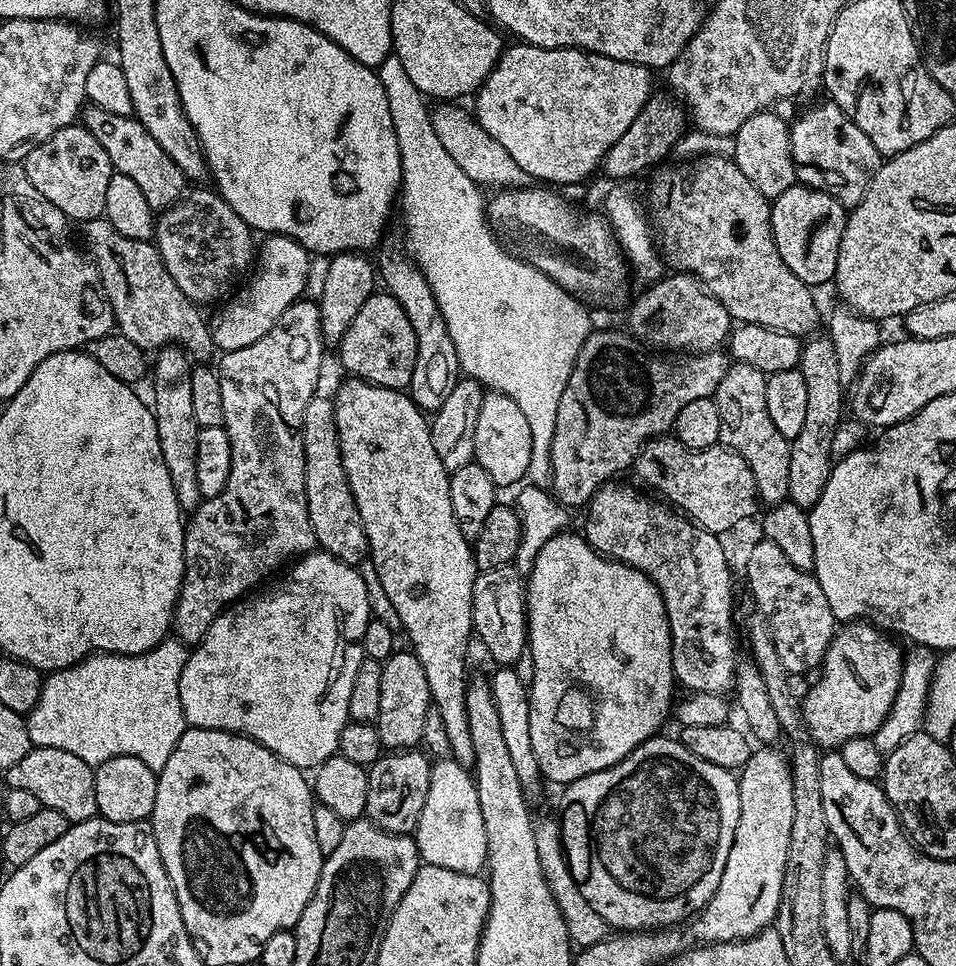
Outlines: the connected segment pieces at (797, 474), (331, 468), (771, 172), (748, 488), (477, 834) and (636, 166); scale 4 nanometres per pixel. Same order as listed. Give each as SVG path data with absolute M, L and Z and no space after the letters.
M816 334L803 341L798 369L806 382L807 405L802 430L790 440L788 499L800 508L811 510L818 498L822 498L822 490L826 490L826 482L832 473L834 434L846 416L846 385L838 378L838 354L834 354L834 346L827 335Z
M323 394L312 397L306 406L306 414L302 414L300 433L304 439L304 461L306 462L306 506L310 510L310 526L314 526L317 545L329 552L343 564L359 566L369 559L366 526L362 526L362 514L358 514L358 506L354 502L354 494L350 490L350 482L346 478L346 470L342 466L342 454L336 429L336 406Z
M765 110L754 114L754 118L746 118L735 134L736 145L732 156L738 170L758 186L758 190L769 198L786 194L790 186L797 183L796 167L792 161L792 147L790 146L790 124L786 119L775 116L775 111Z
M665 434L649 440L636 455L635 472L635 479L645 489L663 498L707 532L725 534L756 512L758 497L754 474L739 454L723 446L688 448L680 440Z
M440 758L433 763L430 790L418 818L414 833L416 849L425 864L446 866L446 870L479 873L488 858L488 835L484 829L482 806L478 806L478 790L473 773L456 760Z
M659 94L649 96L638 118L630 122L630 130L626 130L626 134L622 134L622 138L618 138L618 142L614 142L614 146L610 146L610 150L604 155L602 172L605 172L610 179L616 180L612 182L628 182L624 180L646 171L651 164L659 165L661 163L659 160L667 152L671 153L681 136L685 135L685 109L671 95L668 96L659 96Z

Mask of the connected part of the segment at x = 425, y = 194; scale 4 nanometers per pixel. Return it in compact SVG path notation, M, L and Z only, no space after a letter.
M387 56L376 73L386 91L394 134L398 138L401 169L398 200L406 216L407 255L415 260L426 282L430 282L430 290L434 290L438 310L442 310L442 318L446 318L446 330L450 330L454 350L458 350L461 373L480 381L485 389L514 398L518 410L522 410L530 426L532 449L527 483L519 489L521 492L514 501L514 507L520 514L520 545L514 566L526 574L532 568L541 546L569 527L569 509L556 500L547 487L539 488L536 484L547 485L552 479L550 446L554 442L554 422L558 422L558 402L562 398L562 390L566 390L566 382L570 382L578 350L582 350L582 342L586 342L588 335L594 331L594 324L588 317L589 309L577 297L565 292L562 286L542 274L542 270L519 260L497 239L488 224L486 200L481 194L483 191L462 171L462 167L438 139L426 98L407 77L397 56Z

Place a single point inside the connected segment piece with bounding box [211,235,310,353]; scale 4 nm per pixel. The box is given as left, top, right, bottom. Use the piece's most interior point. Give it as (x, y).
(281, 273)

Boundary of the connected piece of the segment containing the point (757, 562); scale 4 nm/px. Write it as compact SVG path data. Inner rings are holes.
M757 540L748 552L748 565L744 568L752 600L756 603L755 611L768 623L782 666L786 666L788 672L811 673L811 668L819 669L824 663L826 650L838 631L837 618L812 572L794 566L774 542Z

